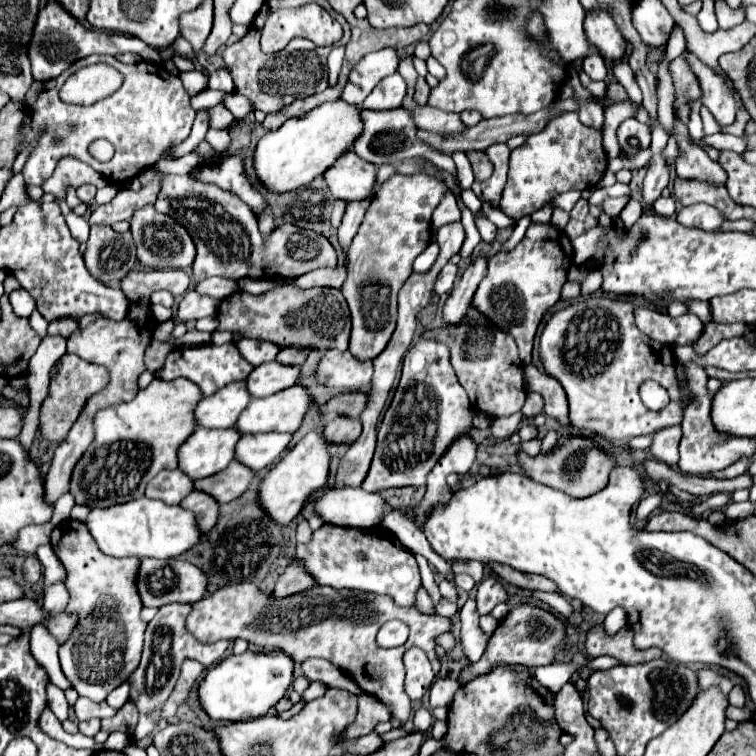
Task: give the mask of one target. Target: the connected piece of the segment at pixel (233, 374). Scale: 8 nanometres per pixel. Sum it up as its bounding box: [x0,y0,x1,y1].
[156,344,252,396]

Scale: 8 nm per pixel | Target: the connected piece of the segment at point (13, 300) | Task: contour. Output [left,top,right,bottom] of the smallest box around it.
[10,288,36,316]

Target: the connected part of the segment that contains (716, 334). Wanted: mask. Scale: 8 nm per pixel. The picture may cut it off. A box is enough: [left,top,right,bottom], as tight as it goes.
[693,322,746,355]

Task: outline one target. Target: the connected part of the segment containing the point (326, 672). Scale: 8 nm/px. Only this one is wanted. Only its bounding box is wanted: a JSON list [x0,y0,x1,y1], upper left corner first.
[302,658,362,694]

